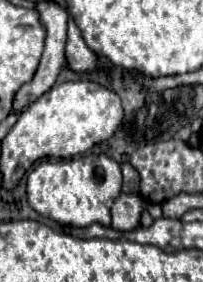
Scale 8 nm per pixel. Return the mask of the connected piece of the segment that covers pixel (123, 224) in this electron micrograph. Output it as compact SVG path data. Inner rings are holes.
M119 194L111 206L111 226L115 230L133 230L147 204L135 194Z

